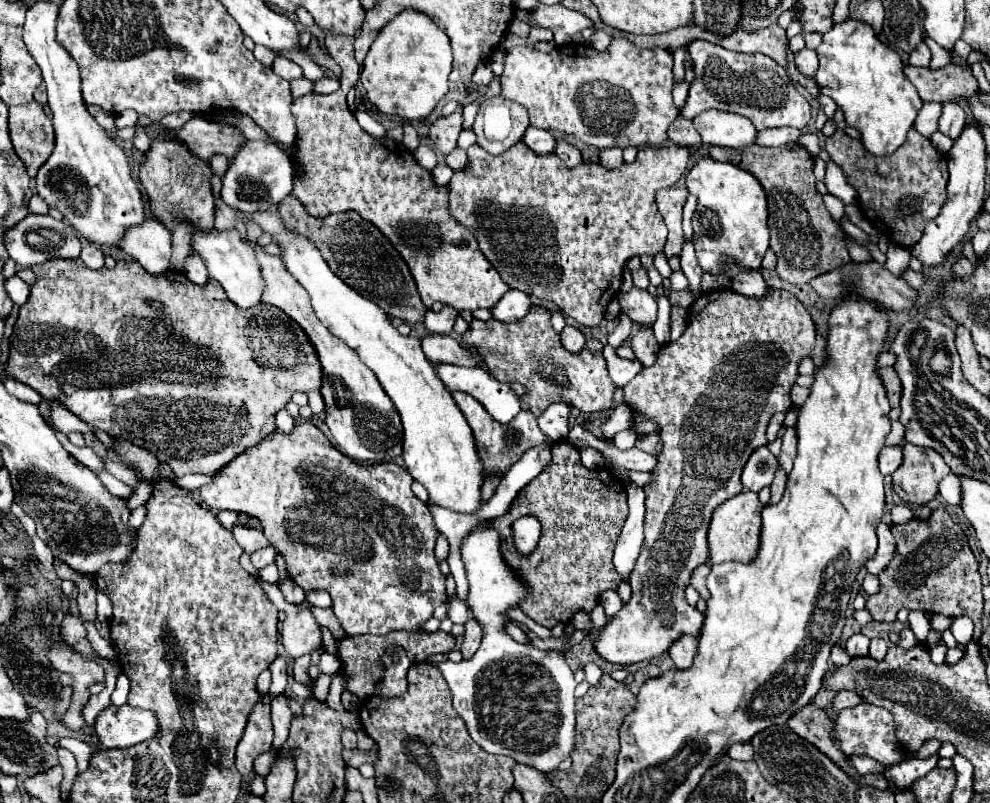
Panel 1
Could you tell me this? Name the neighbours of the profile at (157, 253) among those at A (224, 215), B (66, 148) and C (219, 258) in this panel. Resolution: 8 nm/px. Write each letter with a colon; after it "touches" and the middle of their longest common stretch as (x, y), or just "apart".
A: apart
B: touches (128, 227)
C: apart

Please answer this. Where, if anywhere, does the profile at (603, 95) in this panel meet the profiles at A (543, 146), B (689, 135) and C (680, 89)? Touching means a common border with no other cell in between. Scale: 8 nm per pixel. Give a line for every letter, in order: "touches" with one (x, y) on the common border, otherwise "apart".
A: touches (539, 127)
B: touches (667, 129)
C: touches (672, 96)

